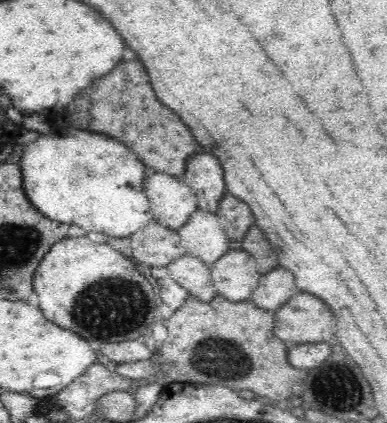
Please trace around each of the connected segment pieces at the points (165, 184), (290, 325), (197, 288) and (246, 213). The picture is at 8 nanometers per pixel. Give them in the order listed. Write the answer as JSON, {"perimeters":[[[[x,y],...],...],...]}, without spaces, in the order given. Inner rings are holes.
{"perimeters":[[[[156,172],[146,178],[144,186],[153,219],[173,231],[178,232],[199,208],[196,193],[180,178]]],[[[294,292],[292,298],[275,311],[275,314],[274,332],[280,341],[284,341],[288,345],[328,343],[330,338],[334,336],[334,330],[336,330],[336,318],[330,312],[330,307],[312,294]]],[[[185,254],[165,267],[169,276],[198,300],[207,303],[217,295],[210,266],[199,258]]],[[[226,193],[220,201],[216,212],[220,218],[228,238],[232,241],[243,241],[248,229],[255,224],[255,218],[248,204],[244,204],[237,196]]]]}

